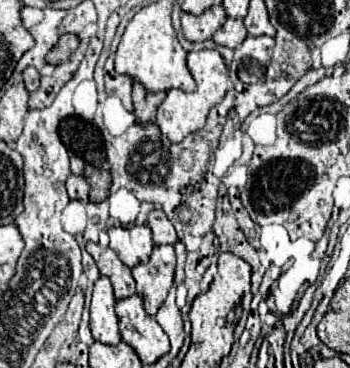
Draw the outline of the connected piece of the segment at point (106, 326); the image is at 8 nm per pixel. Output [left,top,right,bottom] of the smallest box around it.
[91,277,121,345]

